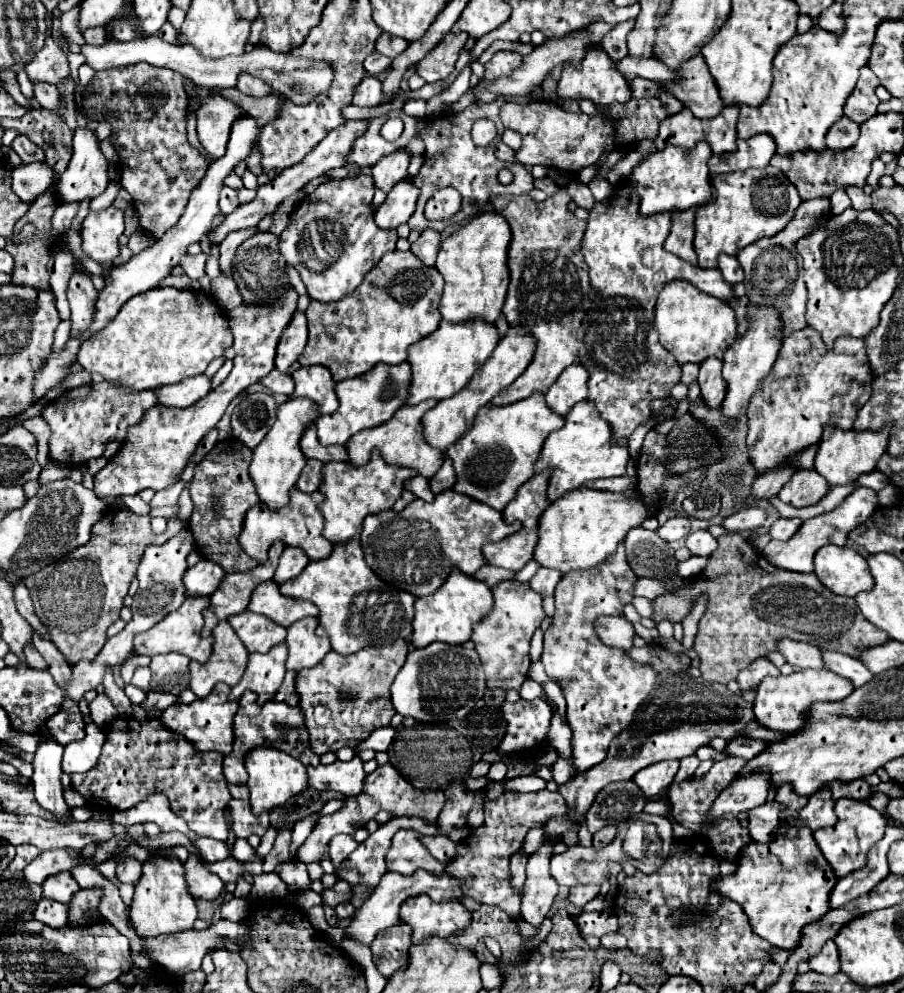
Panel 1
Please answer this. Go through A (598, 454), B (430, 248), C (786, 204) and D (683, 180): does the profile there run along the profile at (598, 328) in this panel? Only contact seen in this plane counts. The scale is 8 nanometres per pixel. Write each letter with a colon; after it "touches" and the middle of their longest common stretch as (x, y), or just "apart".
A: touches (607, 421)
B: apart
C: touches (706, 268)
D: touches (639, 202)

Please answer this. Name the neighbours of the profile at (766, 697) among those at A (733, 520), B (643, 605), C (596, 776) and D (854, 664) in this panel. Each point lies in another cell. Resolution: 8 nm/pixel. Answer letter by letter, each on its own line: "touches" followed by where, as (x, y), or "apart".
A: apart
B: apart
C: touches (763, 723)
D: touches (841, 676)

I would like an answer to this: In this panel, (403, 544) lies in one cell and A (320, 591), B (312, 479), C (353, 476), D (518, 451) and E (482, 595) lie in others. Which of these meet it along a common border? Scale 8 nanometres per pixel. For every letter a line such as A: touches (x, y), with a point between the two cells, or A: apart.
A: touches (378, 574)
B: apart
C: touches (372, 514)
D: touches (476, 500)
E: touches (445, 580)

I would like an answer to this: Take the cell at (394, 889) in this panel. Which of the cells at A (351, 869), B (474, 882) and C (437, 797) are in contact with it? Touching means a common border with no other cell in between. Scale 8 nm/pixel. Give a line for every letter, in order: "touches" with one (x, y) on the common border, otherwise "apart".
A: touches (380, 879)
B: touches (456, 880)
C: apart

